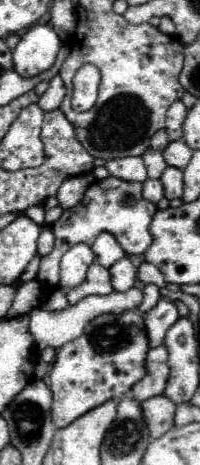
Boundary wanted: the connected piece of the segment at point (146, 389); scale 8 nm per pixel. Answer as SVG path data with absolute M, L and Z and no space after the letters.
M163 346L151 348L147 352L147 362L145 362L147 374L133 386L133 394L139 402L163 394L163 388L169 378L169 368L167 368L167 350Z

